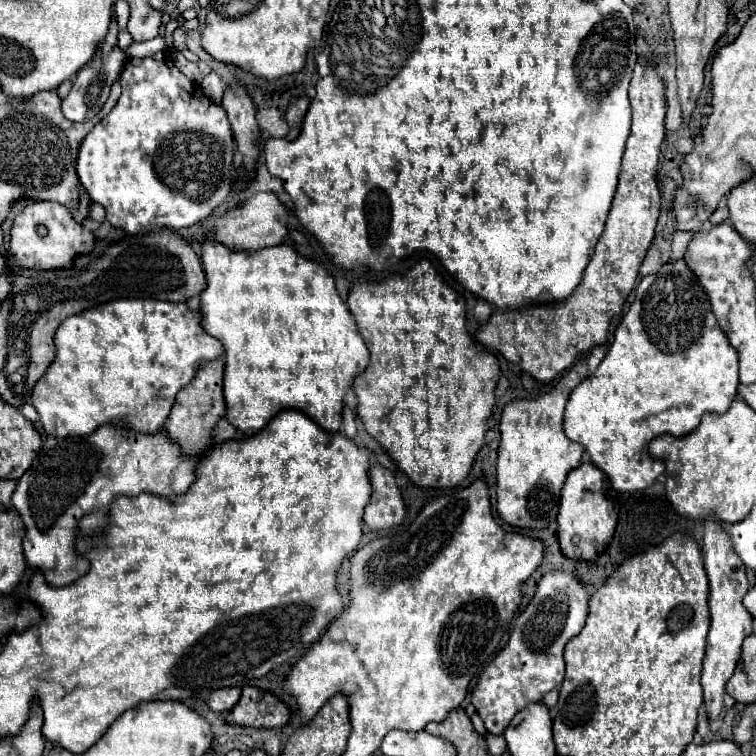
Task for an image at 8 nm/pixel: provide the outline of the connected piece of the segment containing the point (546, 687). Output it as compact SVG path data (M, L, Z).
M550 571L540 579L538 591L518 615L506 647L500 649L480 673L472 689L472 705L482 717L488 733L502 735L518 711L530 703L542 701L548 691L560 687L564 677L564 645L584 627L588 599L586 583L576 573Z

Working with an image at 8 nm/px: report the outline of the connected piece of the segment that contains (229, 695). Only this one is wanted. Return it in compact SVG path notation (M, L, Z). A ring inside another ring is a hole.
M224 687L224 689L212 691L206 703L214 713L228 713L238 703L238 699L240 699L238 687Z

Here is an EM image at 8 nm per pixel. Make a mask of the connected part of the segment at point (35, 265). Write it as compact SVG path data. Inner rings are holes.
M40 201L28 205L12 225L12 239L10 239L10 255L14 265L20 269L34 269L34 271L52 271L52 269L68 269L74 263L74 257L88 255L94 249L94 233L86 231L82 223L78 223L72 213L60 205L50 201ZM44 225L48 233L42 237L38 235L36 227Z

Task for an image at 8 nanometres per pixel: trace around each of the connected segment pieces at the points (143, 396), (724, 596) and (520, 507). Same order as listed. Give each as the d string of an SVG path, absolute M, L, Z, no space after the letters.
M116 299L78 315L72 315L56 329L56 359L48 373L32 391L42 427L54 437L86 437L104 423L126 423L140 433L162 429L170 415L176 393L186 387L200 361L220 357L222 343L208 335L202 327L200 311L190 311L186 303L170 303L158 299Z
M714 517L704 523L704 569L708 575L708 607L710 607L710 631L706 639L706 655L702 663L700 685L704 691L702 713L708 721L716 721L724 709L724 685L732 677L736 663L740 659L742 641L752 633L752 617L742 605L742 597L748 593L746 567L740 563L740 557L732 555L732 547L728 547L728 535L724 535L724 525Z
M580 359L556 383L556 387L536 399L508 403L500 419L500 447L496 467L496 509L498 515L514 527L550 529L556 523L560 489L572 469L580 465L584 449L572 443L562 429L564 405L572 389L586 377L586 361Z

